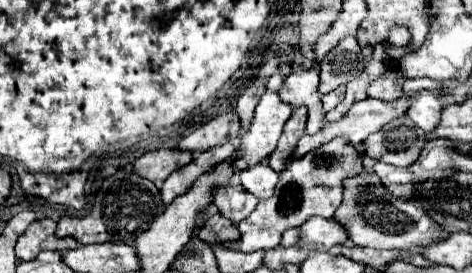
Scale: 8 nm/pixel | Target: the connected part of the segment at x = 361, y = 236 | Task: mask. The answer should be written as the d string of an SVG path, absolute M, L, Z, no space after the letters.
M374 161L370 165L366 165L366 171L362 175L356 175L356 177L344 181L344 199L342 199L342 205L336 209L334 219L350 231L350 239L360 247L398 249L398 251L414 251L416 247L426 247L426 245L432 245L434 241L442 241L442 237L446 237L446 231L440 225L436 225L436 221L418 203L402 201L402 199L396 199L394 195L390 195L380 185L380 179L376 177L376 173L370 169L372 165L374 165Z

